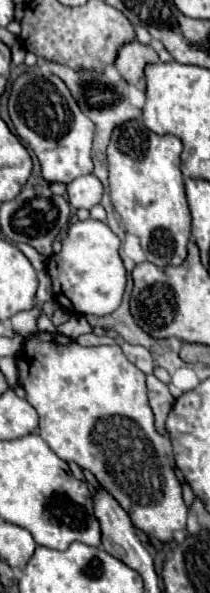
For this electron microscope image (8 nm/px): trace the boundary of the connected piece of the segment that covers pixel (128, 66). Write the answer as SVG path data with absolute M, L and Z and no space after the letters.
M129 42L121 48L119 56L117 56L117 70L119 74L129 82L135 84L139 90L145 90L145 76L143 76L143 68L147 64L155 64L159 62L157 52L151 46L145 46L141 42Z

